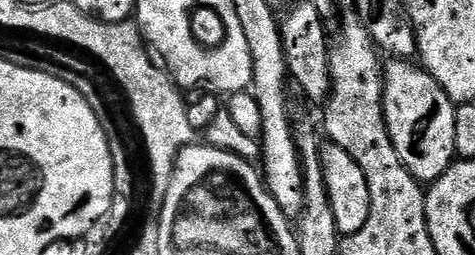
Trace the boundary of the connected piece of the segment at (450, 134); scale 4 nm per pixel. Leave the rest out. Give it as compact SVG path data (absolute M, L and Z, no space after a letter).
M391 59L383 65L383 110L385 123L389 131L389 139L393 139L393 147L397 147L397 155L401 163L421 183L436 181L457 159L454 147L454 115L456 102L445 95L445 91L427 74L426 69L407 59Z

